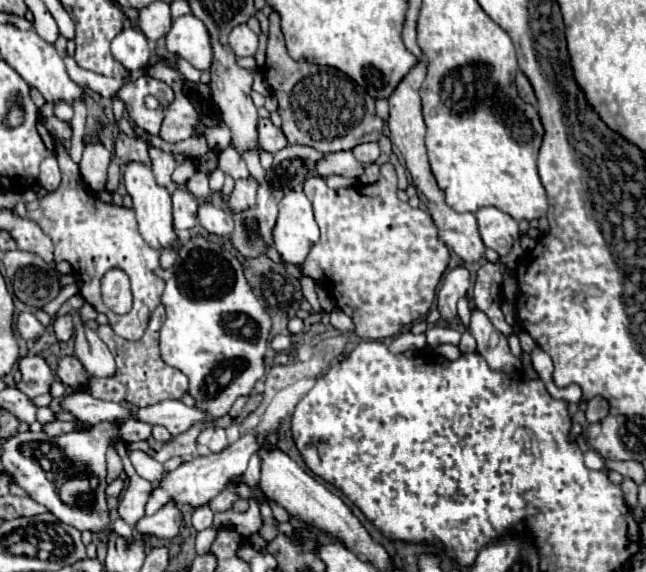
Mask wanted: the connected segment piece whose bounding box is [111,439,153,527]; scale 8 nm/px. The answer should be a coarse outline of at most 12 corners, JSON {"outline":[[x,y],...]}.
{"outline":[[113,439],[131,479],[119,515],[133,527],[145,515],[153,485],[135,473],[125,443]]}

